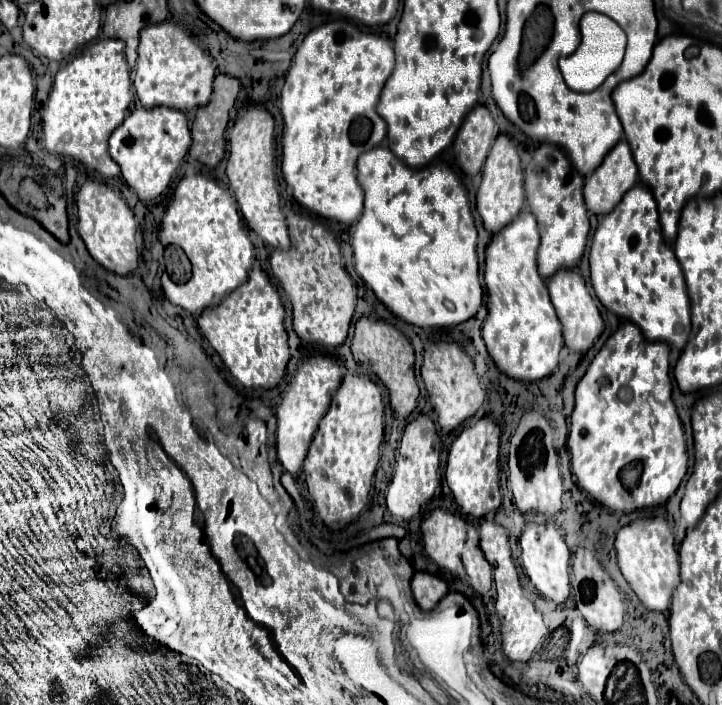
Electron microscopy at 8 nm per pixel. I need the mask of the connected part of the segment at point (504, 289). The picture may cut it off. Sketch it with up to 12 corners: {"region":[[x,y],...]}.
{"region":[[525,208],[485,258],[483,340],[501,372],[551,376],[561,322]]}

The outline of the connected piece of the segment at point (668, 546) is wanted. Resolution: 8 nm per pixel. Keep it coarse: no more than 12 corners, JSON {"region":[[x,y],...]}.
{"region":[[661,516],[637,518],[615,538],[639,600],[669,610],[679,552]]}

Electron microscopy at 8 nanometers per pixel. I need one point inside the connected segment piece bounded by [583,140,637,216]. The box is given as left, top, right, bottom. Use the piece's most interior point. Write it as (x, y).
(605, 187)

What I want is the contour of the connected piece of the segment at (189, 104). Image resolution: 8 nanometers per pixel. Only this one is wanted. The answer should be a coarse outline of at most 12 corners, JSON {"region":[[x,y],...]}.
{"region":[[173,22],[143,28],[145,108],[207,104],[213,58]]}

